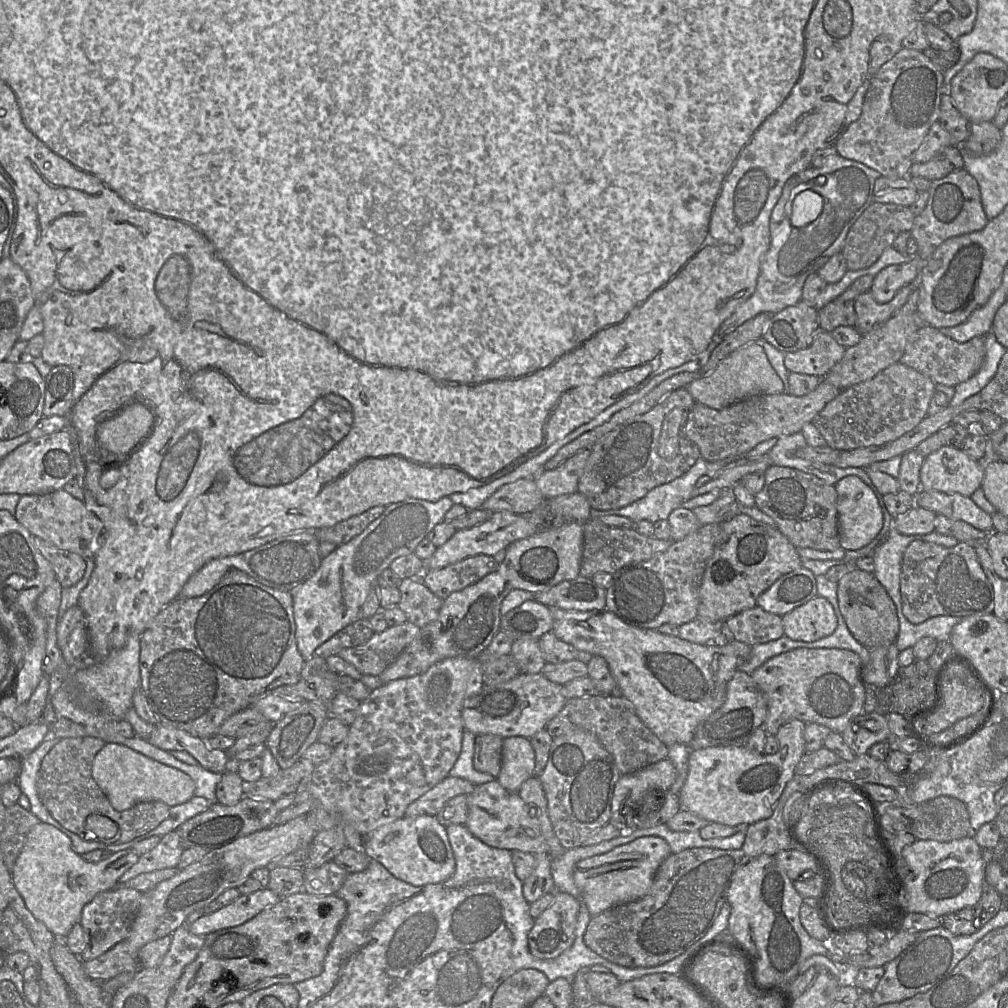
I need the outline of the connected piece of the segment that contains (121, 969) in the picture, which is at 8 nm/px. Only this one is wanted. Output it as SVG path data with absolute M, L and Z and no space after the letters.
M126 940L116 944L101 956L83 963L94 981L103 983L125 972L136 972L140 966L138 955L132 951Z

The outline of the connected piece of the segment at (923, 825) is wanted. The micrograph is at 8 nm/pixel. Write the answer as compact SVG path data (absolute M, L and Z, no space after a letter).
M938 796L918 804L919 816L908 825L917 840L948 842L969 836L966 805L951 796Z

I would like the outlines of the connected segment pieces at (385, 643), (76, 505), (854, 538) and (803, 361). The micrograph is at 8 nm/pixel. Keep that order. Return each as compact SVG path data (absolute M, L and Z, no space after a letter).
M409 621L374 632L364 644L344 648L337 654L361 674L379 676L404 648L412 642L420 628Z
M63 489L43 495L22 495L14 518L34 537L41 538L60 549L79 554L85 559L94 558L103 541L104 525L102 521L86 508L84 502L74 498Z
M847 476L834 484L840 547L854 551L866 546L881 530L883 516L873 491L857 476Z
M818 330L809 346L784 354L784 365L789 372L824 377L840 361L845 347L838 344L831 332Z

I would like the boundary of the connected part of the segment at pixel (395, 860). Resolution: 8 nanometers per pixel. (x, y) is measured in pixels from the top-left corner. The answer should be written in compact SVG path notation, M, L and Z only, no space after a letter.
M431 815L404 816L379 826L365 836L364 853L396 878L414 886L443 882L455 871L455 858L446 828Z

